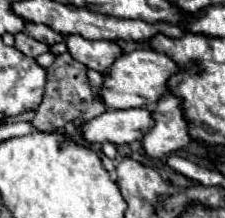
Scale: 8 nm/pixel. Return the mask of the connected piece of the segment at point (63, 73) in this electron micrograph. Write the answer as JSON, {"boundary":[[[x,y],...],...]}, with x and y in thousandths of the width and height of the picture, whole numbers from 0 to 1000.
{"boundary":[[[307,239],[262,248],[253,275],[209,312],[200,440],[191,440],[191,468],[173,477],[164,523],[138,550],[138,569],[182,606],[271,596],[289,569],[360,541],[413,459],[422,459],[422,431],[413,431],[413,404],[387,367],[387,303],[342,284]]]}

